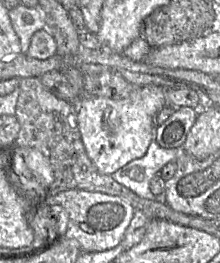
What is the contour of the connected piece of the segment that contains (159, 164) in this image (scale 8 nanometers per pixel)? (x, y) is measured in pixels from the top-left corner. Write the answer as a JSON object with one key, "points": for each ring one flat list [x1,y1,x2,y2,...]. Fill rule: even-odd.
{"points":[[153,139,143,157,132,160,111,176,139,197,159,201,159,197,150,190,150,181,168,162,175,161,181,151,162,148]]}

